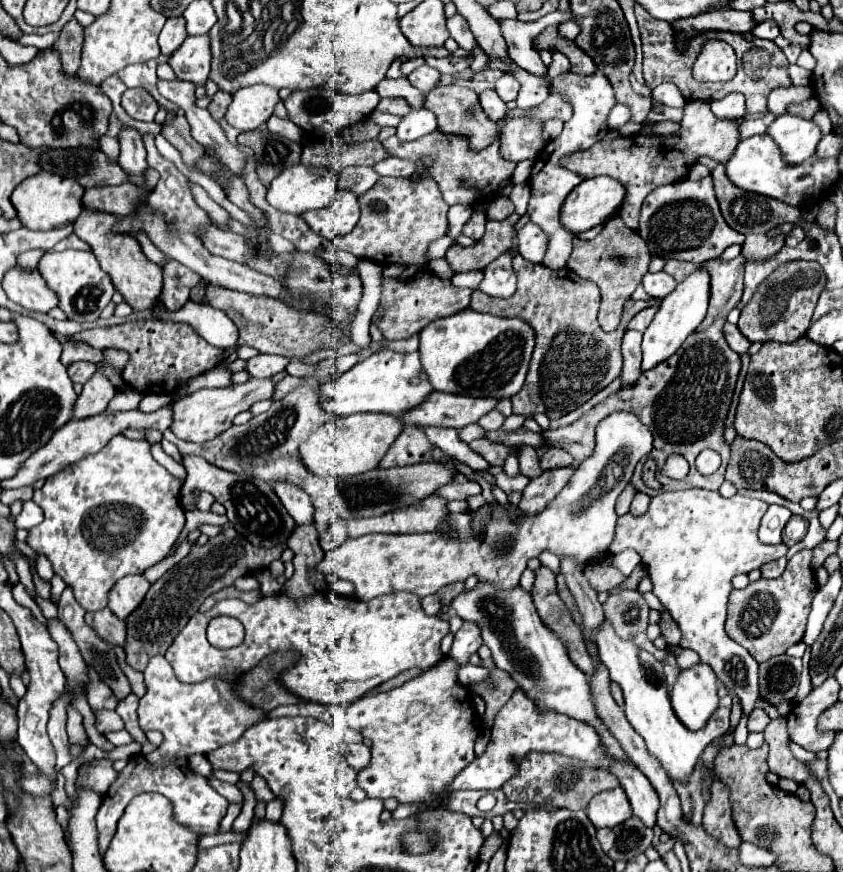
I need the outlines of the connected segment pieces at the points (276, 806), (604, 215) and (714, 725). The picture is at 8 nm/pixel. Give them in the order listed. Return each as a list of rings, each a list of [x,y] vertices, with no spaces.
[[[272,799],[266,807],[266,817],[270,821],[278,821],[282,817],[282,809],[284,809],[284,803],[280,799]]]
[[[612,177],[584,179],[566,197],[560,211],[560,223],[564,229],[570,229],[570,233],[580,235],[612,217],[624,193],[622,183]]]
[[[604,621],[598,627],[592,639],[598,645],[600,661],[610,671],[610,679],[622,687],[624,703],[626,703],[624,711],[626,711],[630,725],[636,729],[636,733],[642,735],[648,751],[660,761],[668,777],[678,783],[688,783],[690,775],[694,773],[694,765],[700,759],[700,747],[706,747],[712,739],[720,737],[730,727],[730,709],[716,709],[712,717],[708,719],[708,725],[704,725],[704,729],[690,731],[686,725],[680,723],[680,719],[672,711],[666,683],[662,681],[660,661],[656,661],[650,653],[638,649],[634,643],[616,637],[608,621]]]

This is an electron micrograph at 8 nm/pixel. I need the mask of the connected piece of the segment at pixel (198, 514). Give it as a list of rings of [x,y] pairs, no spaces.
[[[194,509],[194,511],[186,511],[186,527],[184,527],[184,531],[182,531],[182,535],[180,535],[180,541],[184,541],[186,539],[186,535],[190,533],[190,531],[194,531],[198,525],[202,525],[202,523],[210,523],[210,525],[220,525],[220,527],[224,527],[224,525],[228,525],[228,517],[224,517],[224,515],[216,515],[216,513],[202,513],[202,511],[198,511],[198,509]]]

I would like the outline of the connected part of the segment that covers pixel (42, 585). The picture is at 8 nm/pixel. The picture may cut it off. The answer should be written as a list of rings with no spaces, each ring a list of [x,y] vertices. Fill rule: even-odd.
[[[26,557],[26,559],[28,559],[28,563],[30,563],[30,571],[32,571],[32,577],[34,577],[36,593],[38,593],[42,599],[52,599],[52,585],[38,575],[38,571],[36,571],[36,567],[34,567],[34,561],[32,561],[30,557]]]

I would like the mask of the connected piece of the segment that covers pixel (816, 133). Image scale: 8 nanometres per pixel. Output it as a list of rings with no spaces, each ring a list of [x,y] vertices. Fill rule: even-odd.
[[[790,113],[776,117],[766,133],[776,141],[788,165],[800,165],[812,157],[818,141],[822,139],[820,129],[812,121]]]

